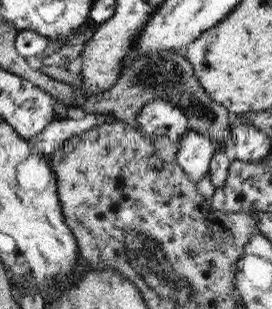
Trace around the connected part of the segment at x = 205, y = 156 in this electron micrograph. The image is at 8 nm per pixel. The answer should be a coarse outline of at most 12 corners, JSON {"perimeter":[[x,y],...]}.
{"perimeter":[[187,130],[174,161],[196,183],[209,173],[215,145]]}

